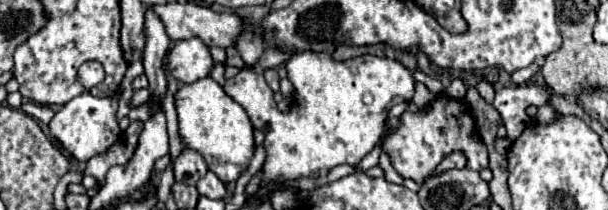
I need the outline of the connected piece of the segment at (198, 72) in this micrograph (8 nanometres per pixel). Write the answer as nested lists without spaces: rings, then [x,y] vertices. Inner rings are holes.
[[[201,39],[177,41],[165,59],[167,59],[169,75],[175,77],[179,83],[193,83],[209,75],[213,67],[209,47],[201,43]]]

